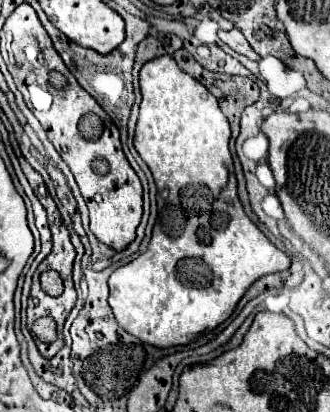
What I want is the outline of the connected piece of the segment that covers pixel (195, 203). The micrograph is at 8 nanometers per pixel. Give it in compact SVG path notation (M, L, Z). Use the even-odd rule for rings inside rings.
M168 55L144 63L140 69L140 91L142 103L134 147L154 175L160 199L158 217L148 249L110 275L108 303L122 329L138 337L142 343L164 349L188 345L194 335L216 329L234 313L238 301L256 279L288 269L290 257L272 245L250 221L238 199L238 189L230 189L230 125L220 111L216 97L202 83L184 73Z

